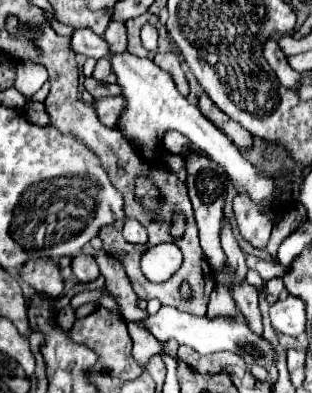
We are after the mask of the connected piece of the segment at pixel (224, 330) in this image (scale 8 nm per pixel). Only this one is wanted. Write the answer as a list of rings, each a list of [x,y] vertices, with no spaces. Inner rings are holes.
[[[162,307],[156,315],[148,315],[144,321],[140,321],[142,327],[160,341],[162,345],[166,345],[168,341],[176,341],[178,345],[186,345],[192,347],[194,351],[198,351],[200,355],[210,355],[216,351],[232,351],[240,357],[244,357],[244,361],[248,365],[262,365],[262,367],[272,367],[274,365],[274,351],[268,345],[268,341],[264,341],[262,337],[254,335],[242,321],[236,321],[232,317],[216,317],[216,319],[208,319],[208,317],[196,317],[184,311],[178,311],[174,307]]]

